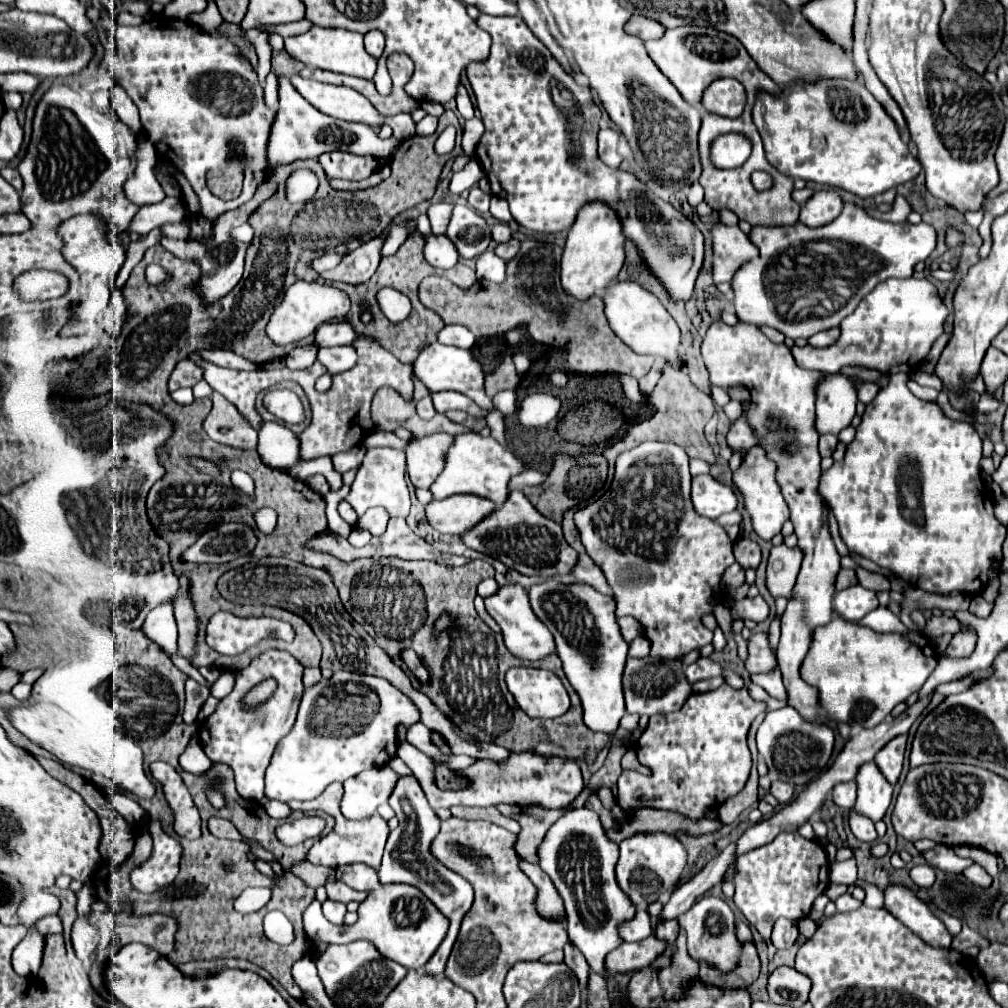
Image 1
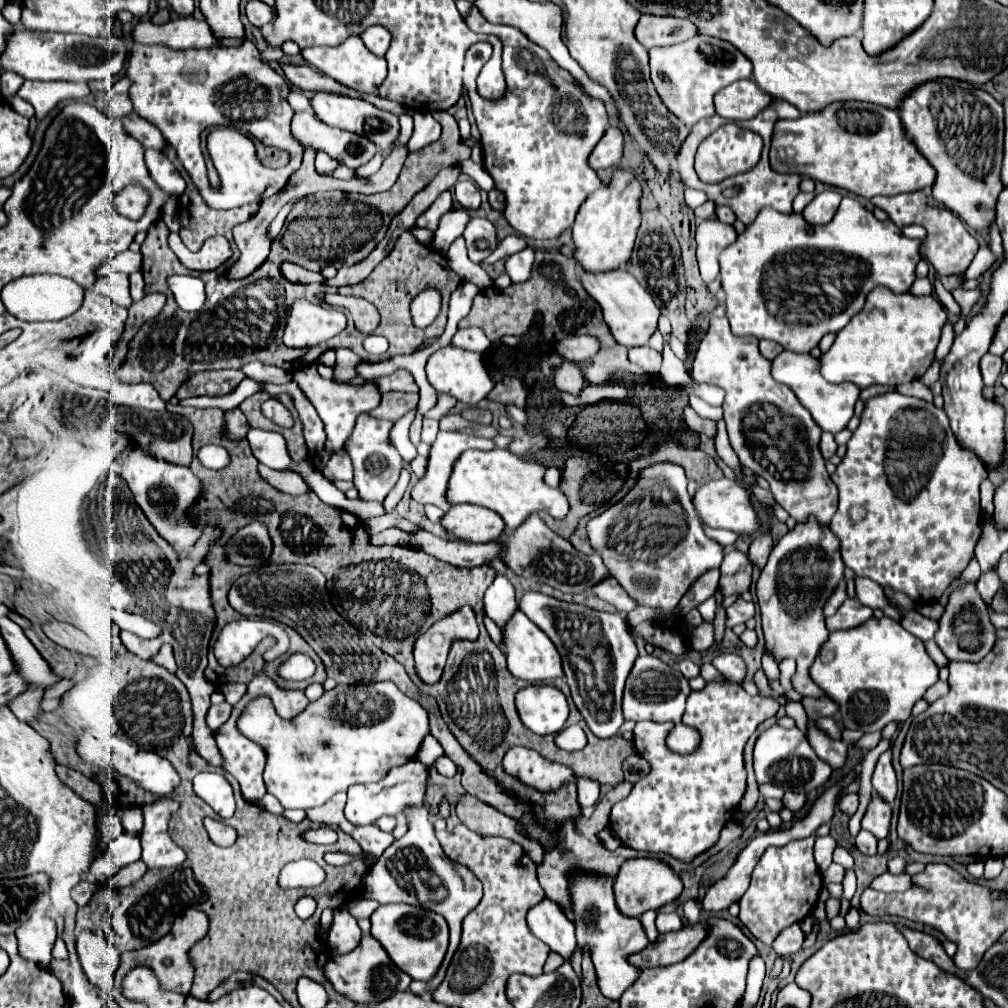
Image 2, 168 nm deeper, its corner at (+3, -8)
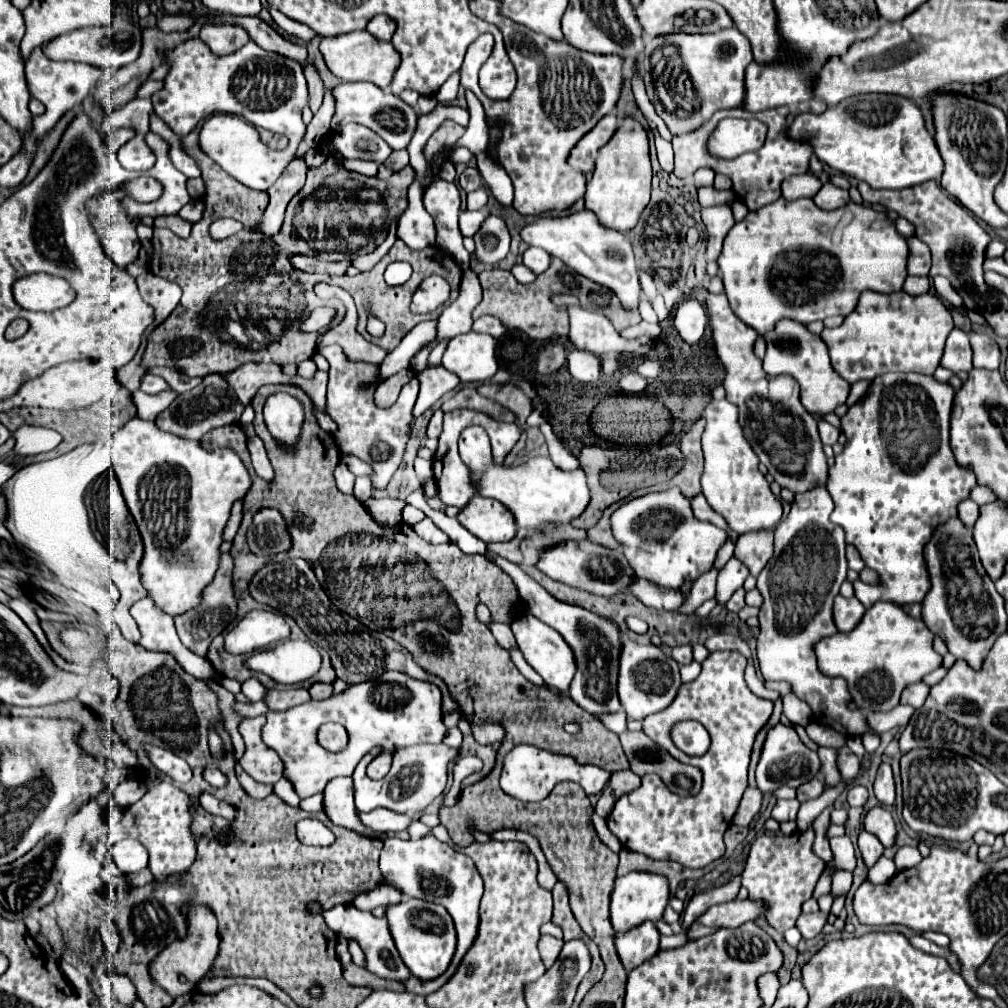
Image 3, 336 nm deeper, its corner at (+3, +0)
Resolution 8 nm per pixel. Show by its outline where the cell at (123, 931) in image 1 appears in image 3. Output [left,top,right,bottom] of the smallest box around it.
[150,906,220,998]

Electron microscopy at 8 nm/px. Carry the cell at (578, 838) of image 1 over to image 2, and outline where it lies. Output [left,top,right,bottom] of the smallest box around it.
[568,868,648,1000]

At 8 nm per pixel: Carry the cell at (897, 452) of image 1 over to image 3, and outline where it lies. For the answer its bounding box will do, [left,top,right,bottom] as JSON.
[826,372,976,609]

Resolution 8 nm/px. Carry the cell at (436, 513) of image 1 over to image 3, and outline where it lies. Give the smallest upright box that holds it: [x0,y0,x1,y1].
[458,496,516,542]

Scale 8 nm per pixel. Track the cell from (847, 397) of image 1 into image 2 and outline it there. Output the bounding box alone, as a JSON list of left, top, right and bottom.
[772,350,860,434]

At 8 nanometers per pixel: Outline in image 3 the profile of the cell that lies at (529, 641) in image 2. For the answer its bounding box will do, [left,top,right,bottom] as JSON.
[510,612,576,692]

